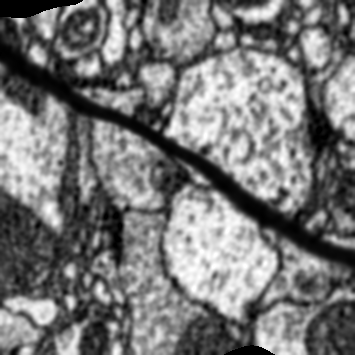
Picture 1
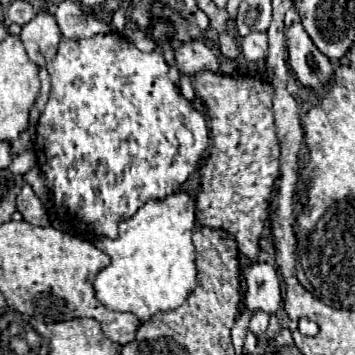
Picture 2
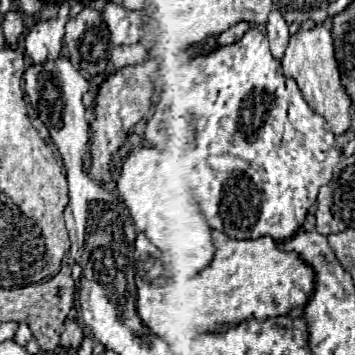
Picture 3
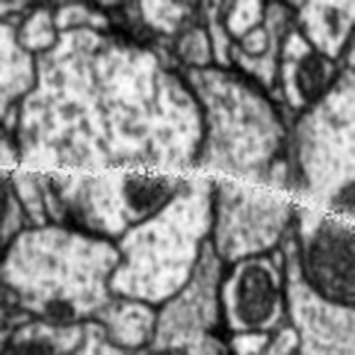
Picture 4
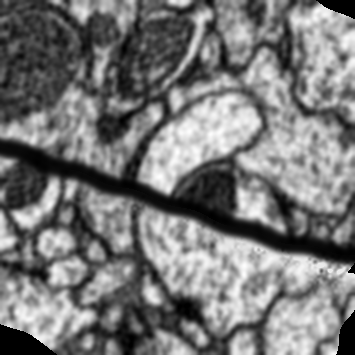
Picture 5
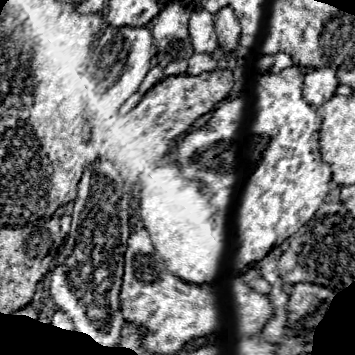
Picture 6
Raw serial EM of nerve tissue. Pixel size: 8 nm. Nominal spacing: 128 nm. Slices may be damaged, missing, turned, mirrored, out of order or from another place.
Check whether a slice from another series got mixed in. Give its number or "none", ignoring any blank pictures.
none

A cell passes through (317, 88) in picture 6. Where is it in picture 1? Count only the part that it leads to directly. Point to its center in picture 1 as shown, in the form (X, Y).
(314, 43)

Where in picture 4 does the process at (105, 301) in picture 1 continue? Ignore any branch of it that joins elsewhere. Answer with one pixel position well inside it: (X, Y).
(242, 345)

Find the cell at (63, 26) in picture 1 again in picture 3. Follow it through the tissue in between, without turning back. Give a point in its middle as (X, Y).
(124, 26)

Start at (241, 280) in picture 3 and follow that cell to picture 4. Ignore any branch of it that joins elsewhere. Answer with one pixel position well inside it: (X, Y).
(62, 275)

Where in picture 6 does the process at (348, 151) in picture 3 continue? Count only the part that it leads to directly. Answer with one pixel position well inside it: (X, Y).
(348, 196)

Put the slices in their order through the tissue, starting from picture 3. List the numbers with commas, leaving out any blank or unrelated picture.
3, 6, 5, 4, 2, 1

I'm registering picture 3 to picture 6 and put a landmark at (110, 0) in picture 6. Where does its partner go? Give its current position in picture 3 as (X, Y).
(16, 35)

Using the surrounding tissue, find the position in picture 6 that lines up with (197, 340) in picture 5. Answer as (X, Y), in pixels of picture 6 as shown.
(290, 60)

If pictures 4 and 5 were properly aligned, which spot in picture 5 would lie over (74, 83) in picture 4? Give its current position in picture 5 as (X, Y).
(239, 280)

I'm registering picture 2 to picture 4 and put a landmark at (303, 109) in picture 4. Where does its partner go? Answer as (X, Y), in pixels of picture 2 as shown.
(316, 110)

